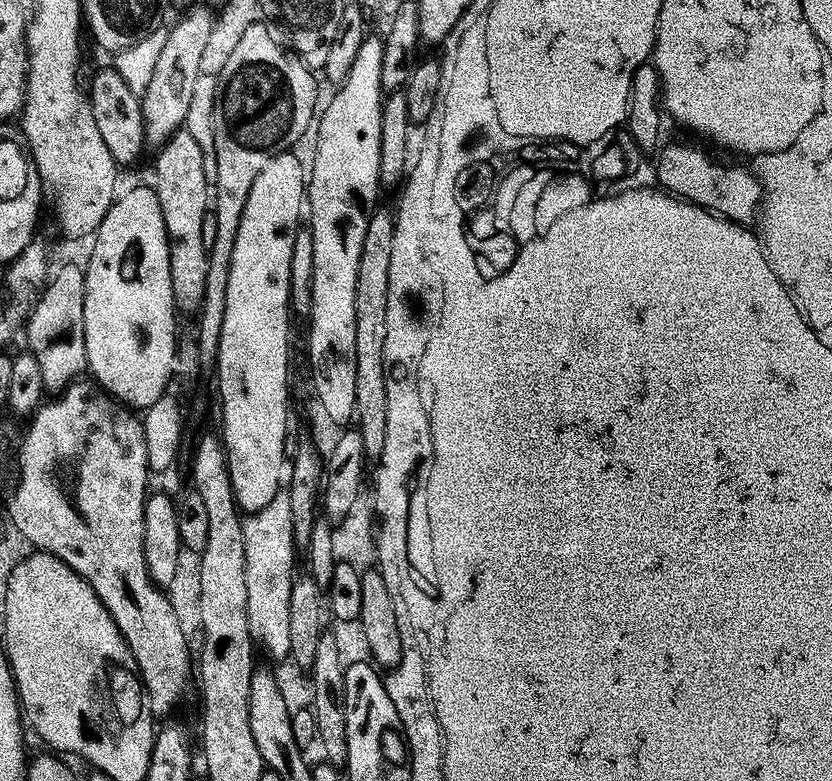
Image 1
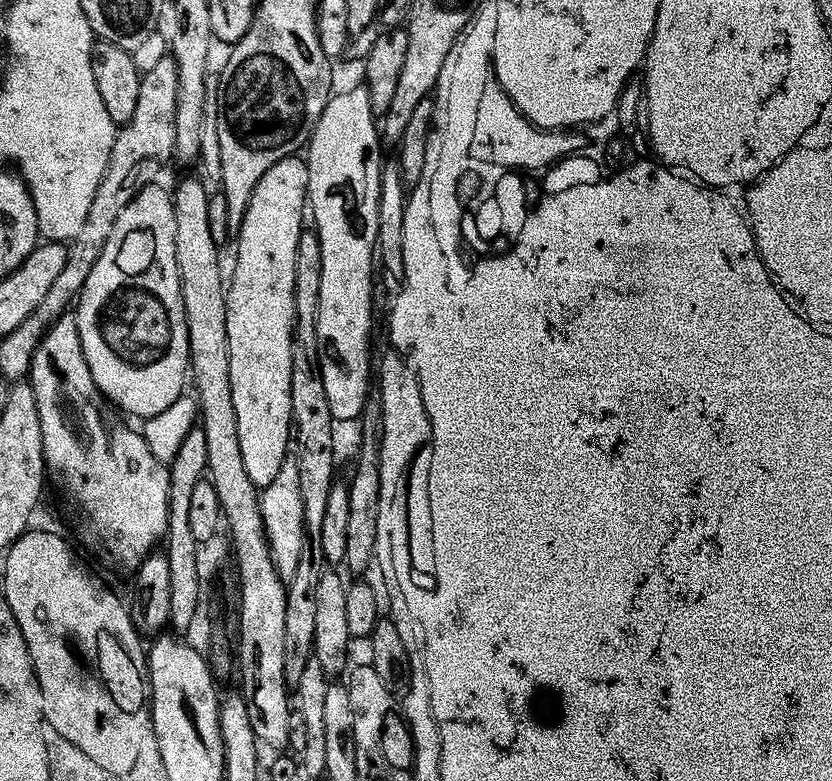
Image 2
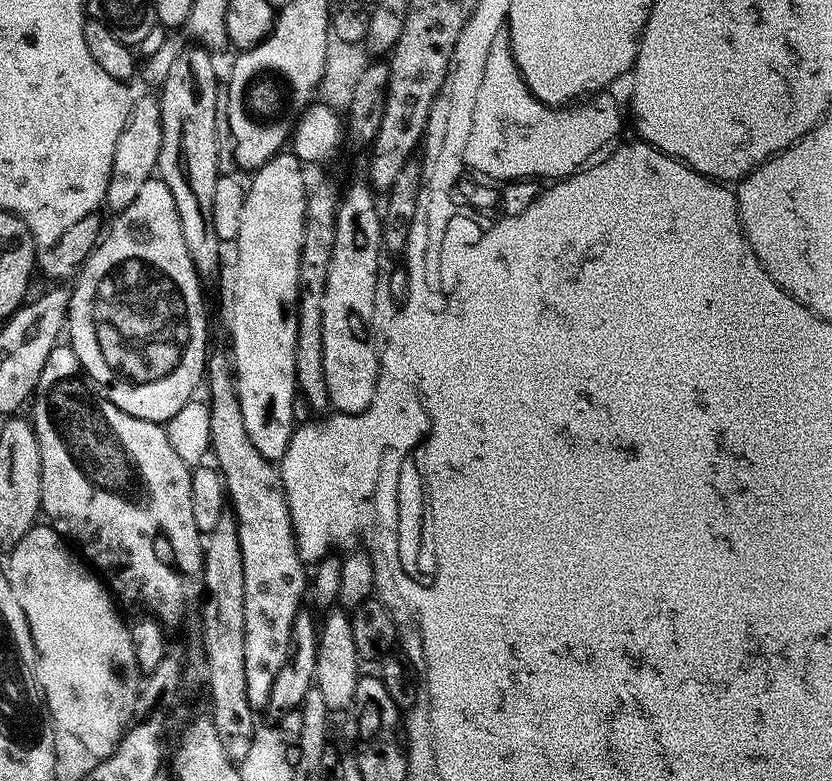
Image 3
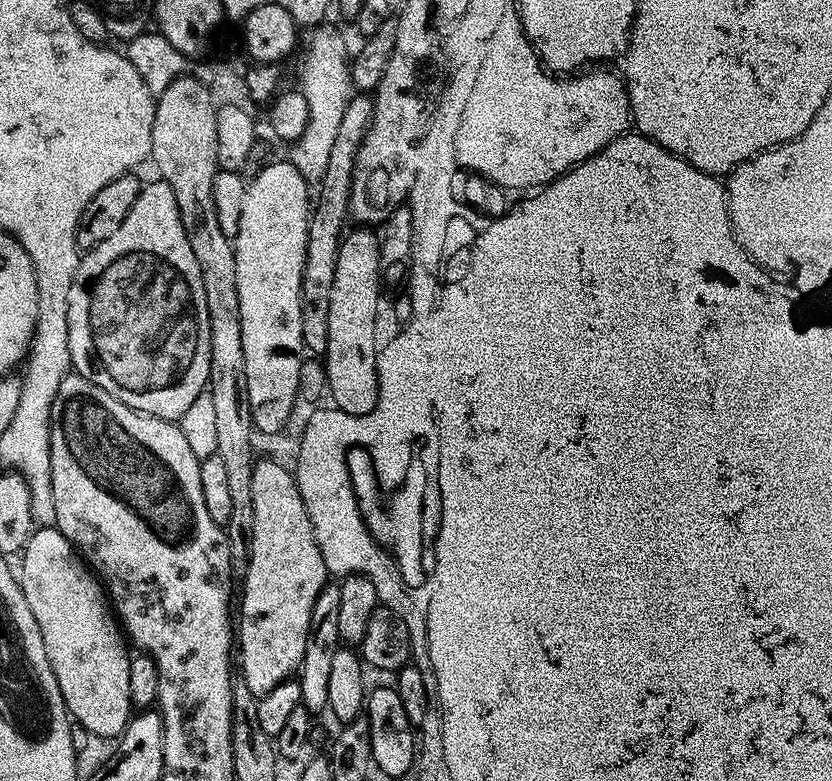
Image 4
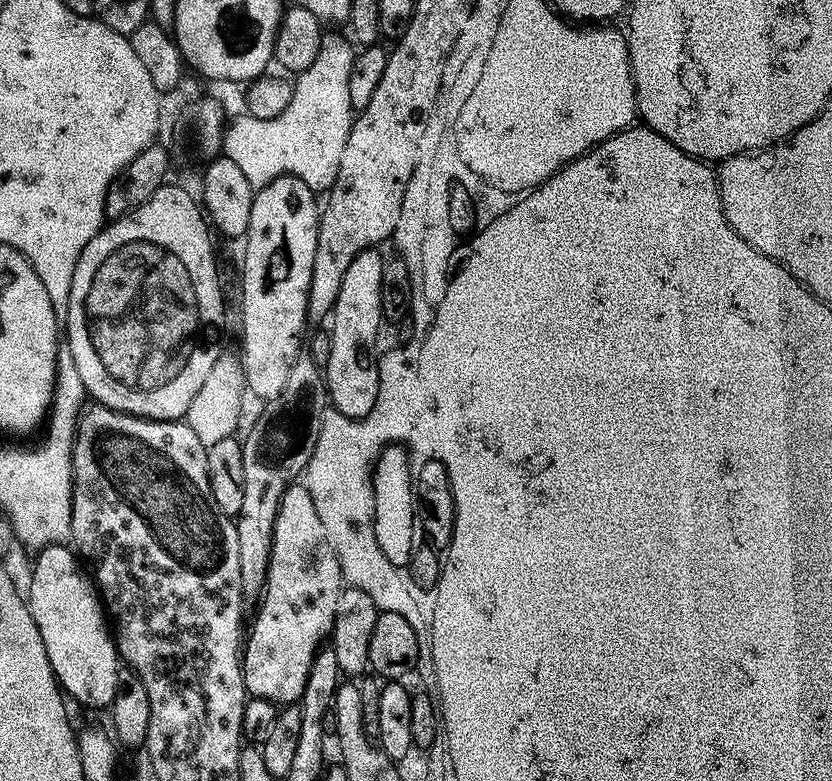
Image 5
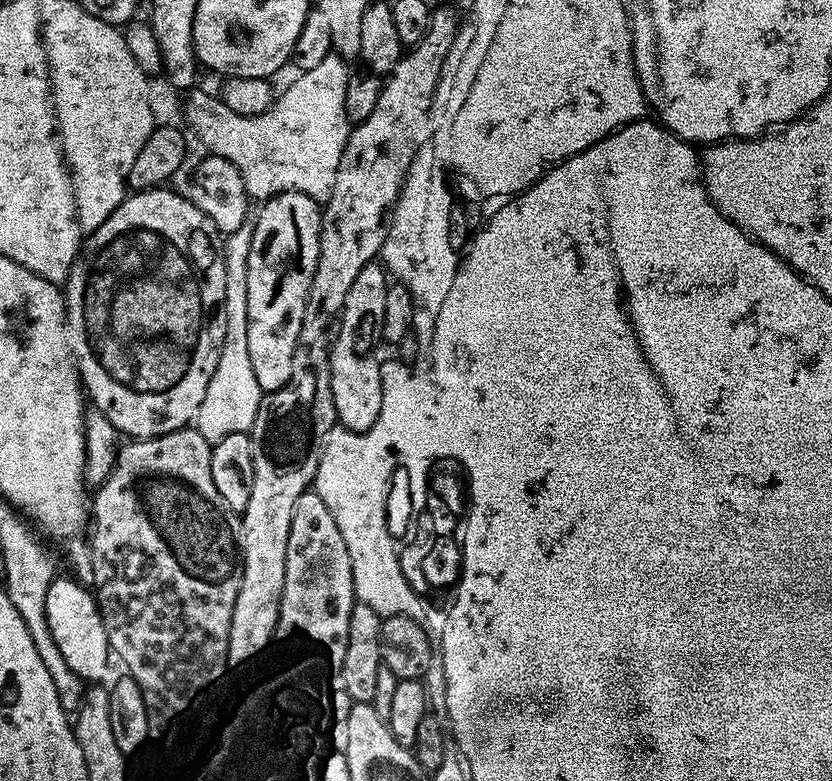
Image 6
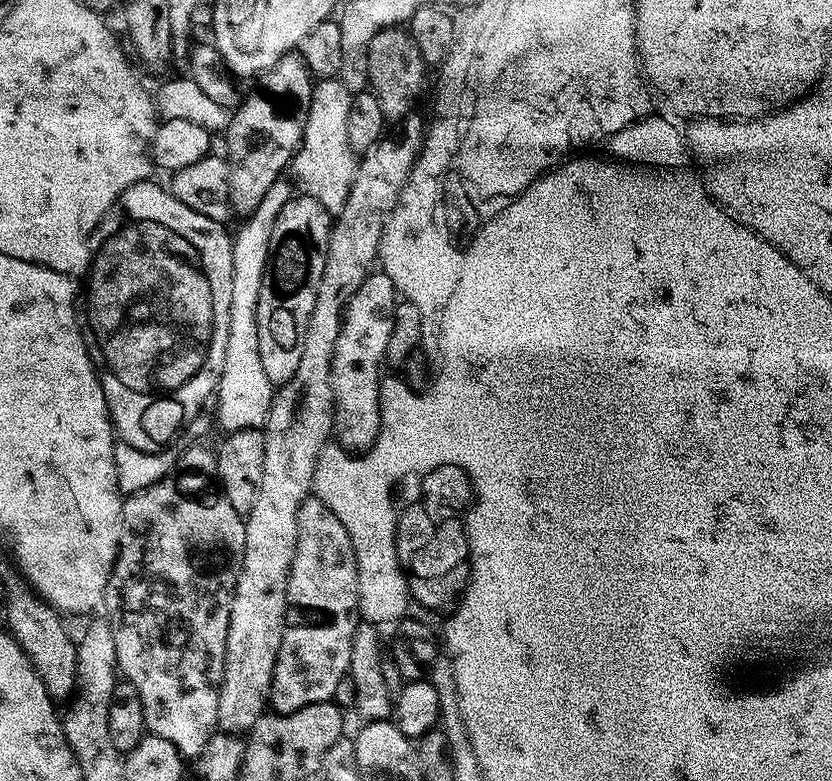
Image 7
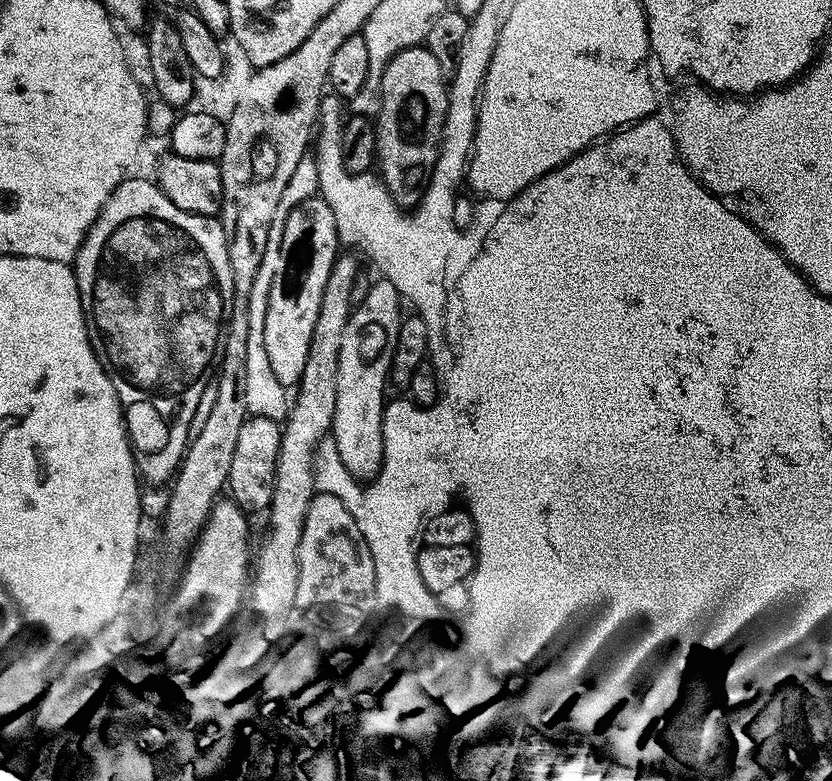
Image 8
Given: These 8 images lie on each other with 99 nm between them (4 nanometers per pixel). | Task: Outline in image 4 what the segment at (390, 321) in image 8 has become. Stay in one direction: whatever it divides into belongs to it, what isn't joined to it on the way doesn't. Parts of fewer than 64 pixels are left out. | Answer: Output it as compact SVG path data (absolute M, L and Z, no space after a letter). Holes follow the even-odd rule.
M356 230L360 232L349 231L344 237L344 242L340 246L338 254L338 274L334 274L334 294L330 297L330 342L328 343L328 355L326 363L328 363L328 388L332 391L331 403L335 405L339 411L344 412L347 416L365 416L370 414L378 406L378 398L380 397L380 375L378 374L378 351L374 342L374 324L377 317L378 302L382 299L382 281L380 279L380 236L372 233L372 230Z

